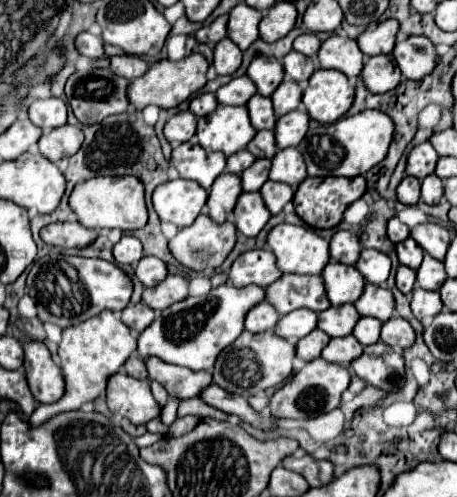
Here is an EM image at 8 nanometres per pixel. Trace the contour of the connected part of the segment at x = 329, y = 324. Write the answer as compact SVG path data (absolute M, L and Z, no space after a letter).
M354 305L330 307L318 315L318 329L328 333L330 337L348 337L354 331L354 325L360 319L360 313Z

